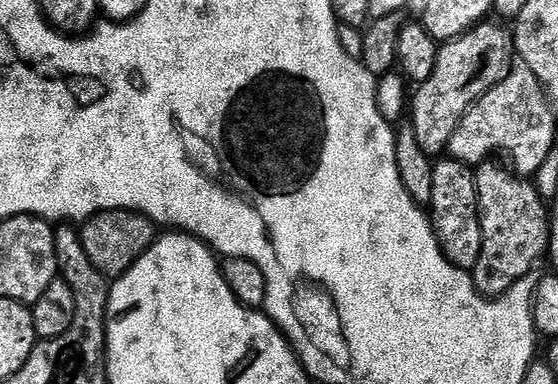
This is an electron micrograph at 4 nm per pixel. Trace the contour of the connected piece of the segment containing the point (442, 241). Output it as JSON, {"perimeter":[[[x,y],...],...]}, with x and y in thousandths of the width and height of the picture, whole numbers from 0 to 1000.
{"perimeter":[[[794,414],[780,427],[776,443],[776,516],[769,523],[769,589],[780,602],[780,630],[790,641],[796,677],[803,677],[810,698],[849,703],[855,672],[862,672],[862,568],[851,448],[824,417]]]}

